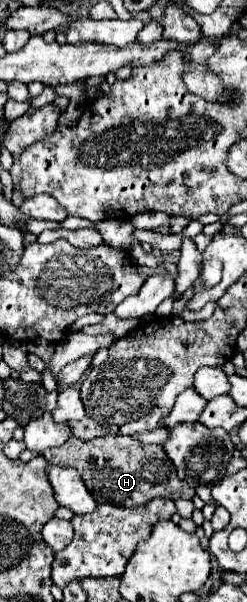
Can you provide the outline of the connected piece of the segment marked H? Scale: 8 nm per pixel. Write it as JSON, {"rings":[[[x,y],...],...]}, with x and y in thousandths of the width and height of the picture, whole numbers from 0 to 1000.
{"rings":[[[417,724],[377,731],[279,728],[239,744],[190,744],[174,751],[182,764],[206,771],[312,777],[352,814],[393,834],[466,837],[466,841],[571,841],[636,824],[717,831],[789,824],[789,814],[717,794],[709,777],[652,741],[636,738],[571,738],[530,724]]]}

